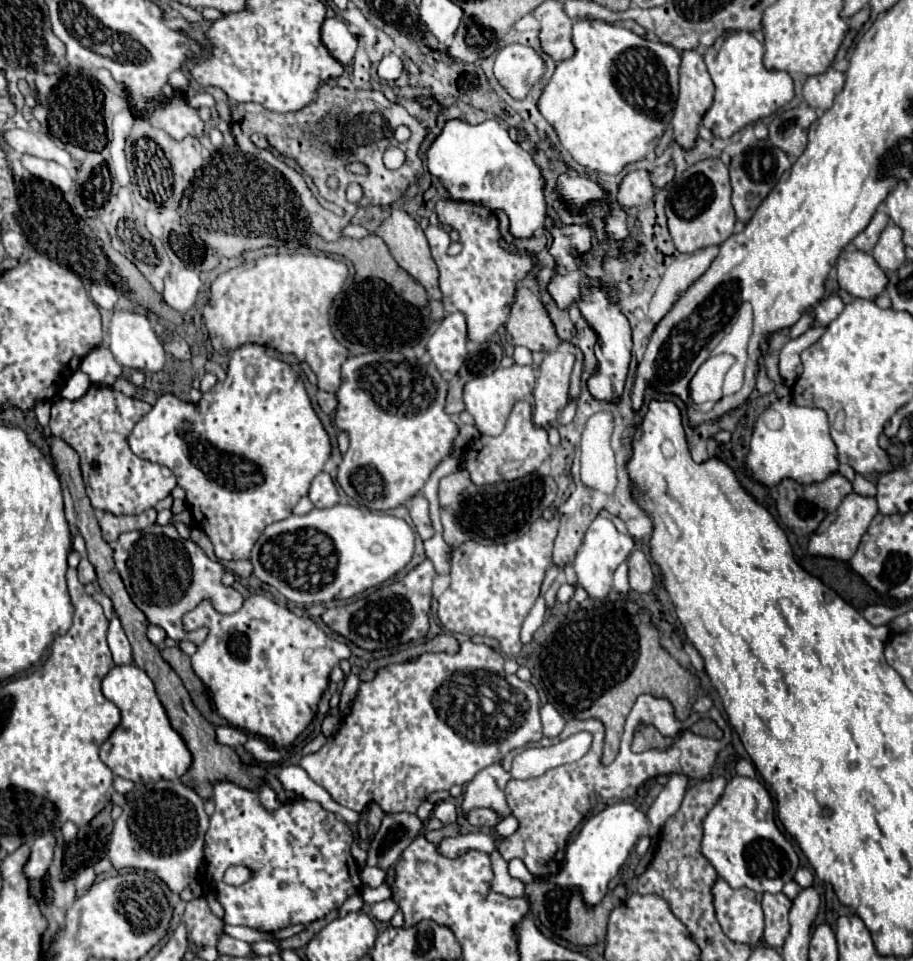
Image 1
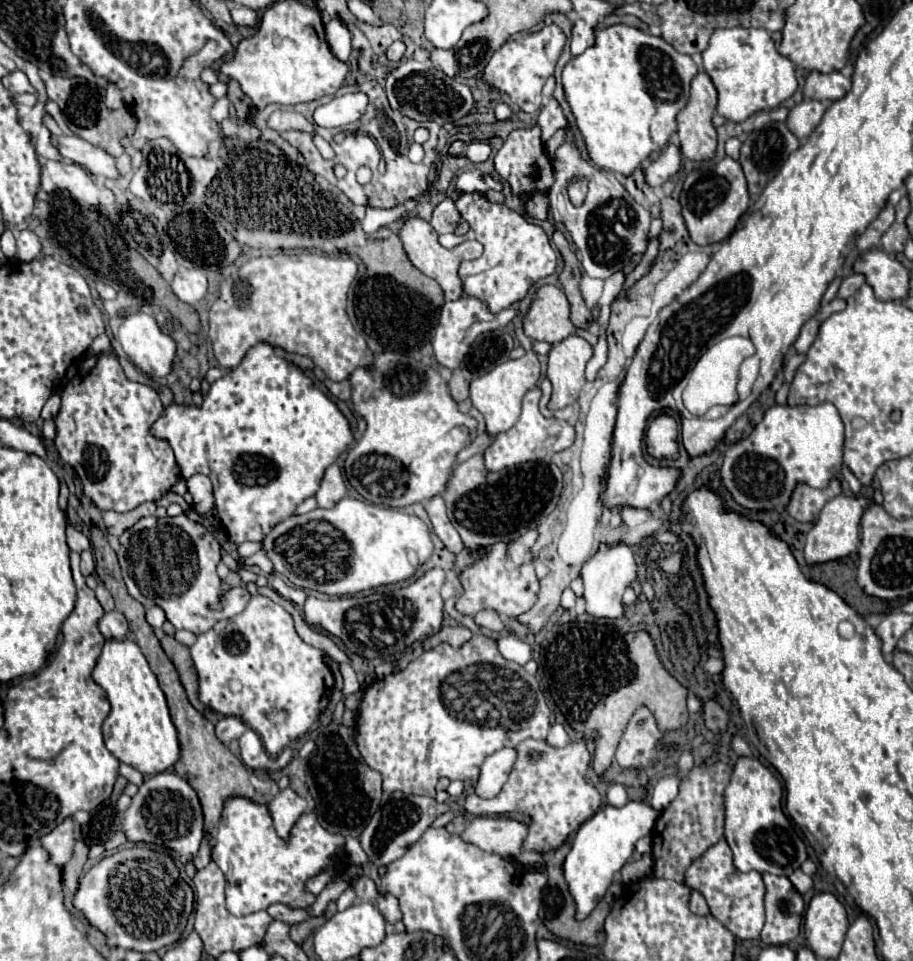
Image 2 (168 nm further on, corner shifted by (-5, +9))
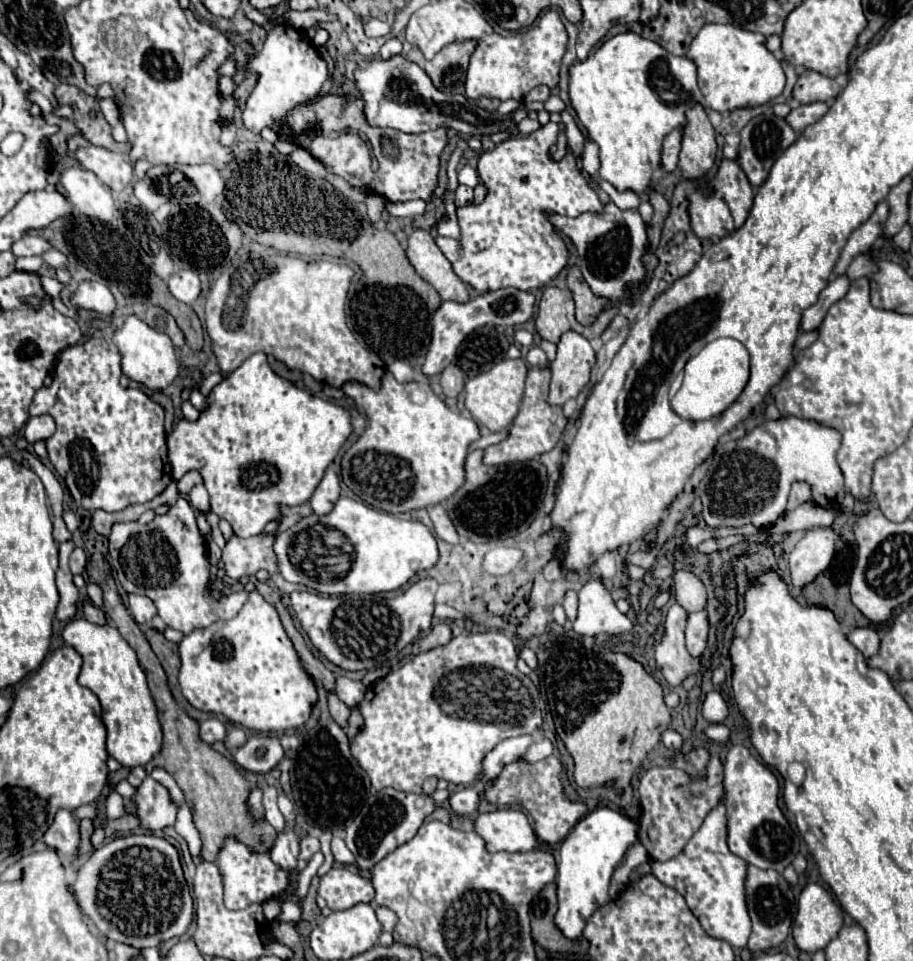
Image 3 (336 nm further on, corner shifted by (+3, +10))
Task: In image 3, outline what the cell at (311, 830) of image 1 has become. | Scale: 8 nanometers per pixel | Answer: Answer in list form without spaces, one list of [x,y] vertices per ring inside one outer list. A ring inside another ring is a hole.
[[[225,838],[223,846],[219,848],[219,854],[215,856],[213,864],[221,870],[223,888],[225,888],[225,906],[229,910],[241,910],[249,904],[263,904],[271,898],[279,898],[279,894],[287,888],[289,872],[281,866],[275,866],[269,858],[269,852],[255,852],[249,846],[243,846],[243,842],[235,838]]]

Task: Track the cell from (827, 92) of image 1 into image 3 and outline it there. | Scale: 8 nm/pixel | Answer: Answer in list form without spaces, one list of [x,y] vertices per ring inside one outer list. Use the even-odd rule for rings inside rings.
[[[805,70],[793,88],[793,98],[801,104],[831,102],[837,94],[841,94],[841,86],[833,78],[813,70]]]

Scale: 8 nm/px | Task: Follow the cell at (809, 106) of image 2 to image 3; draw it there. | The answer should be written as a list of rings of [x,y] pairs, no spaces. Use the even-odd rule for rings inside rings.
[[[811,102],[811,104],[801,104],[797,108],[793,108],[789,114],[787,114],[787,124],[797,132],[801,134],[809,124],[815,124],[825,112],[829,110],[829,106],[825,102]]]

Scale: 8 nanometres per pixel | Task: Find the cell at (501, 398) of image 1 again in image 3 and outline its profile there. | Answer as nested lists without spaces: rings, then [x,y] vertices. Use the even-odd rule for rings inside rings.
[[[517,358],[517,360],[503,360],[499,364],[495,364],[491,370],[467,380],[465,384],[465,406],[471,412],[471,416],[487,426],[491,432],[499,432],[505,430],[517,410],[519,410],[519,402],[523,398],[523,386],[525,386],[525,376],[527,376],[527,364],[525,360]]]

